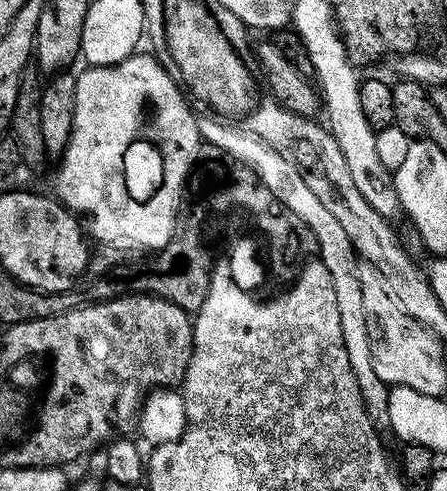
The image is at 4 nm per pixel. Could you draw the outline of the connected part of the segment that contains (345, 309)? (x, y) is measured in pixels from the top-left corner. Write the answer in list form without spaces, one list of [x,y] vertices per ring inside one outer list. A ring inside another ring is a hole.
[[[207,116],[199,122],[199,133],[202,141],[211,146],[216,146],[217,151],[230,156],[237,162],[241,162],[253,169],[257,177],[269,188],[275,200],[282,206],[295,212],[313,230],[319,245],[318,261],[323,261],[327,269],[326,277],[332,294],[335,295],[334,313],[341,320],[341,332],[345,336],[345,348],[349,352],[349,364],[353,368],[353,376],[359,385],[359,391],[368,412],[376,419],[383,420],[387,416],[387,391],[389,386],[382,382],[373,368],[373,356],[370,354],[370,340],[366,328],[366,316],[364,301],[362,300],[361,284],[358,282],[356,270],[357,255],[351,246],[349,236],[345,228],[341,228],[341,220],[317,200],[317,195],[305,184],[305,176],[294,164],[281,152],[277,152],[269,144],[265,144],[256,134],[250,134],[248,130],[225,126],[216,122],[214,117]],[[224,150],[224,151],[223,151]],[[331,277],[331,279],[329,278]]]

